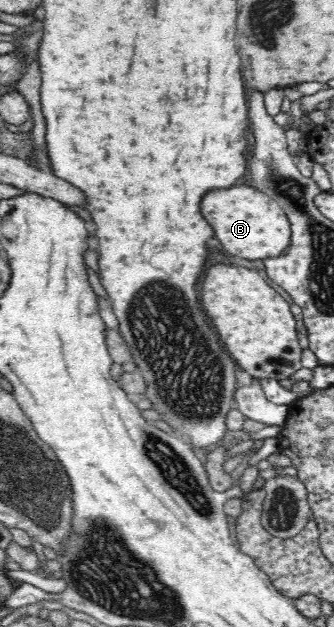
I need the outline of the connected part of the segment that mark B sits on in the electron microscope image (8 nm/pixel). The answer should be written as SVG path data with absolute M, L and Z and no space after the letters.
M249 185L209 191L205 199L201 199L201 211L215 229L215 237L231 255L251 261L265 260L283 255L291 243L290 221L281 206L265 192Z

